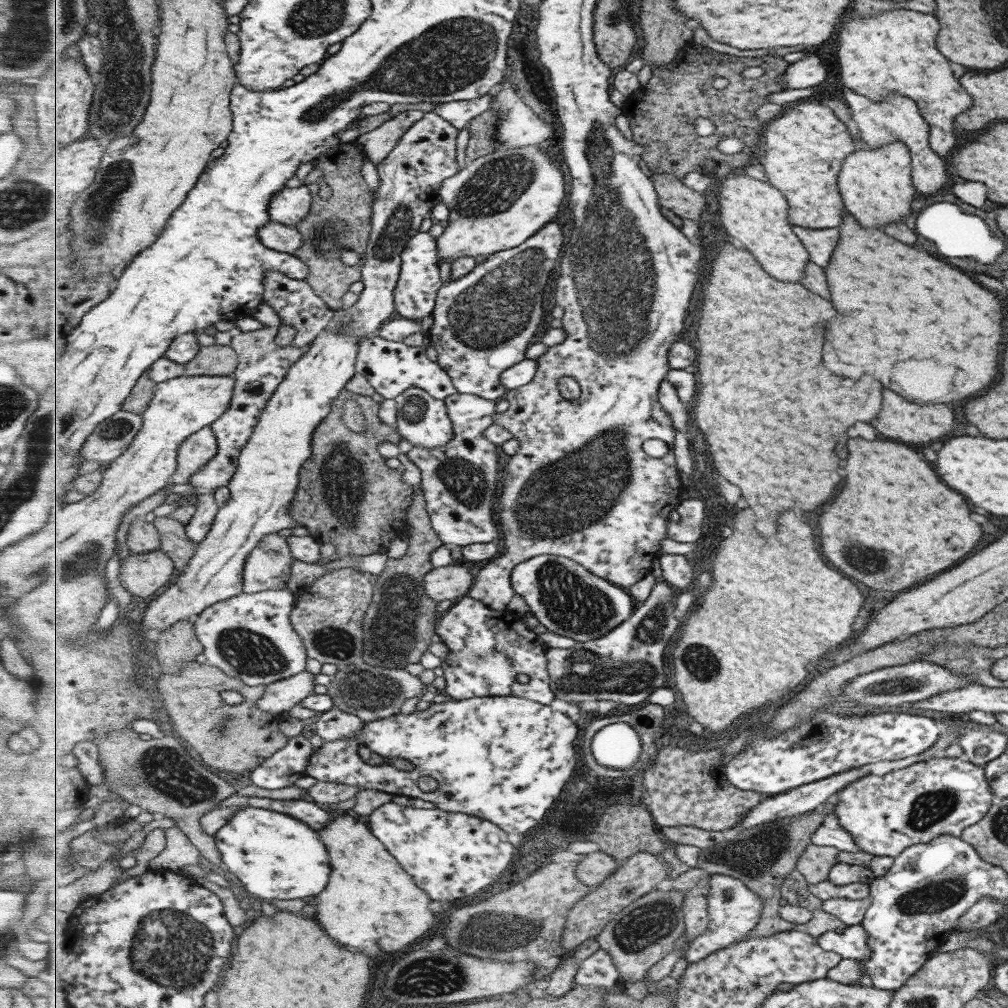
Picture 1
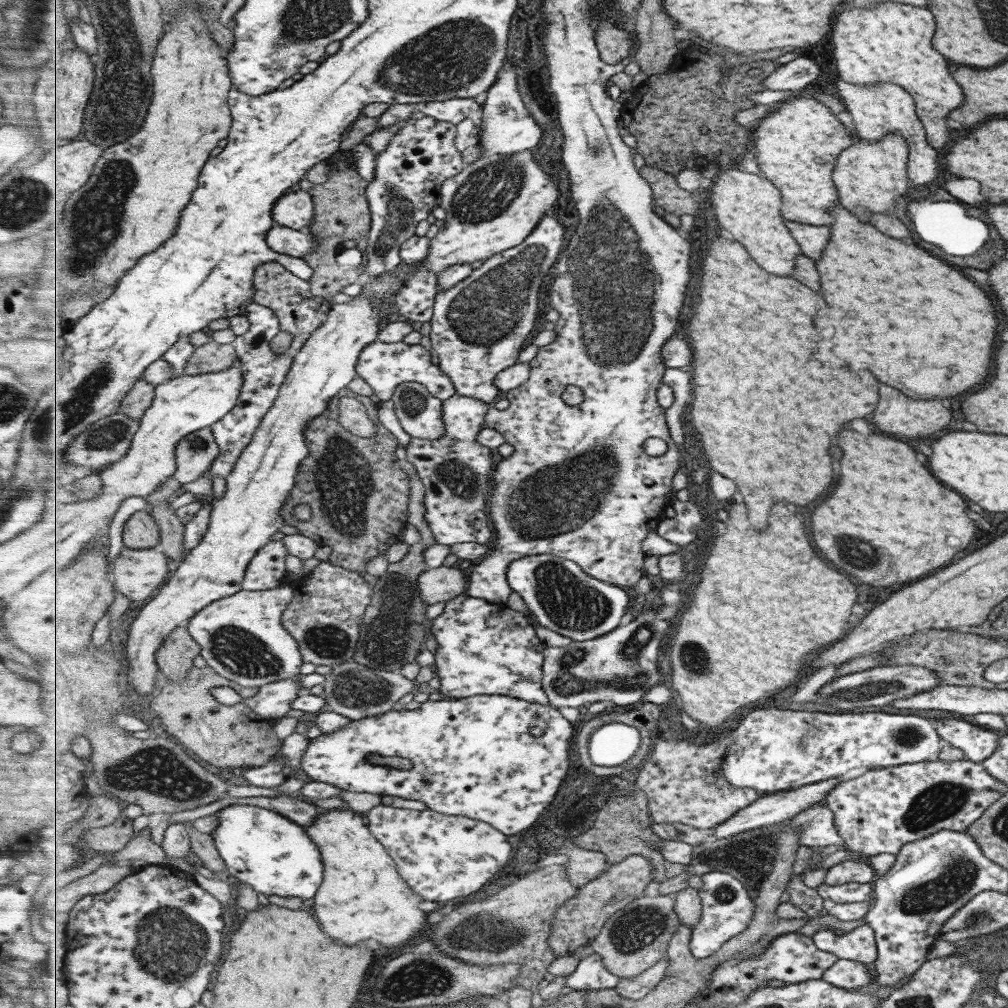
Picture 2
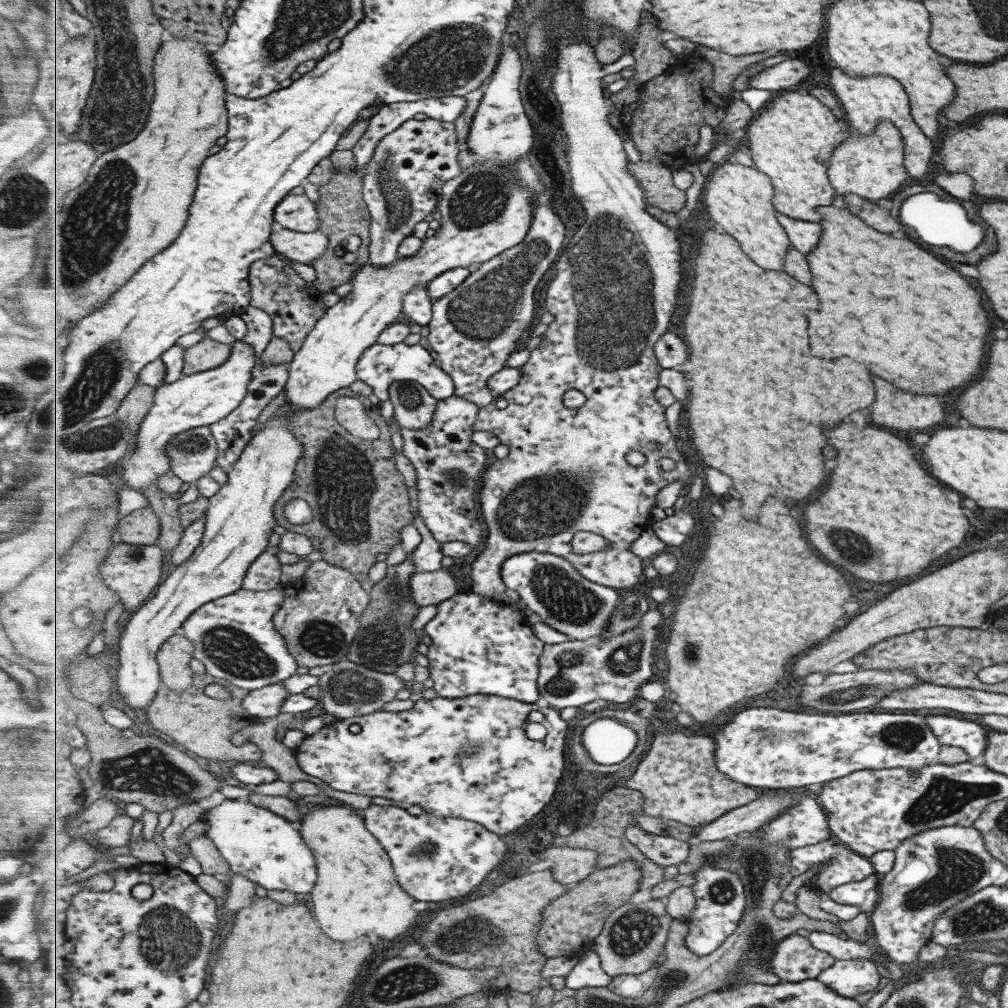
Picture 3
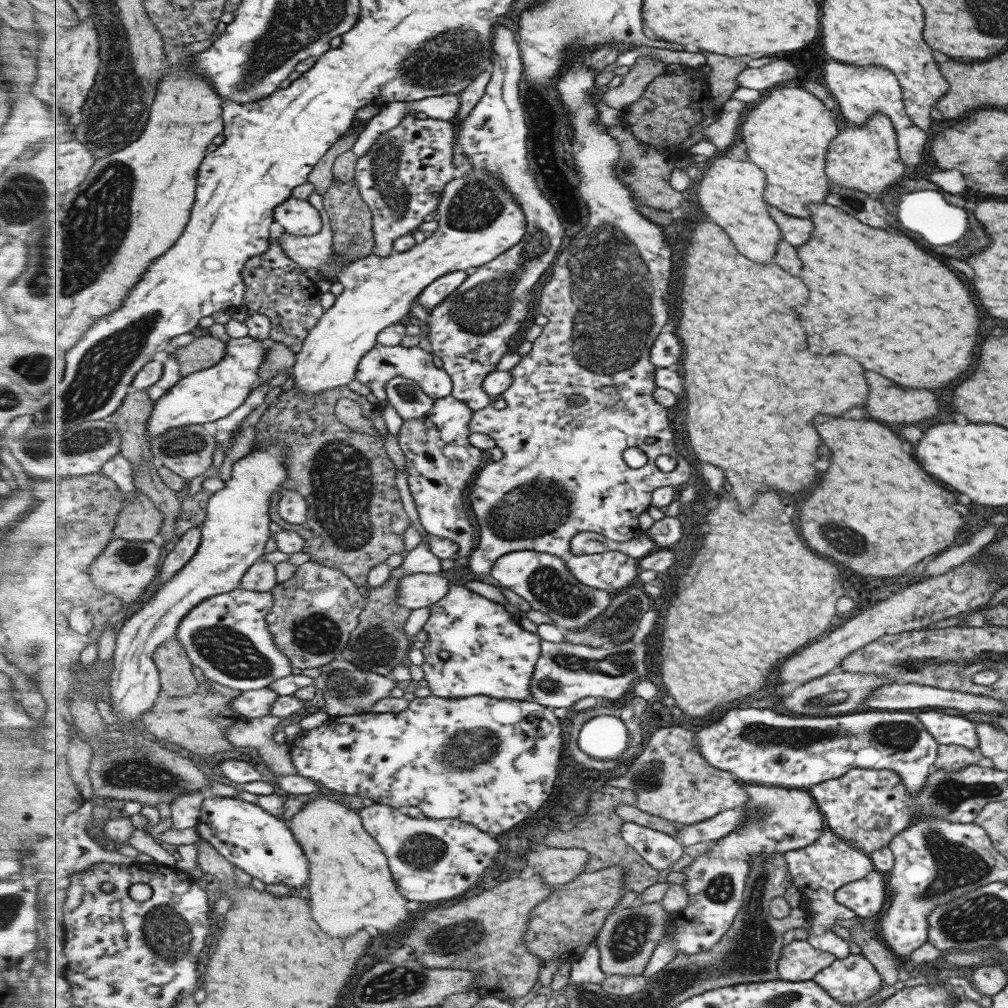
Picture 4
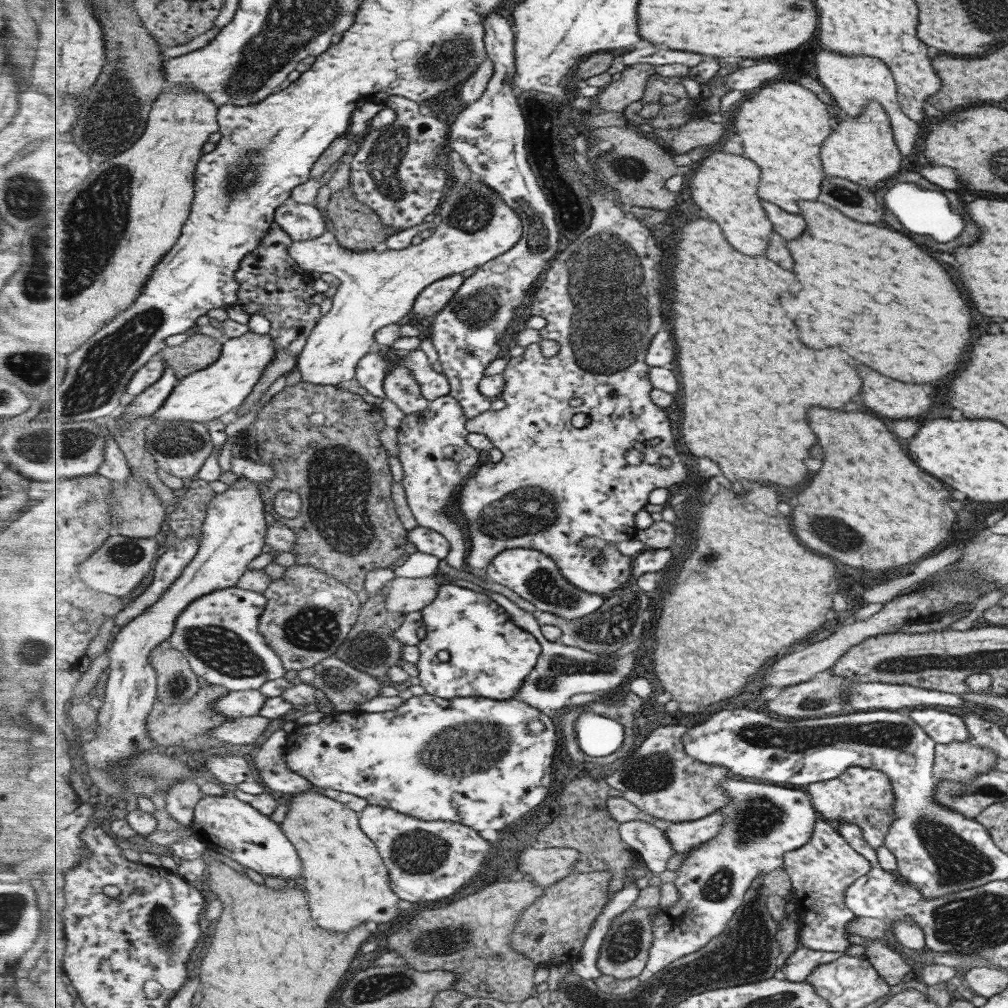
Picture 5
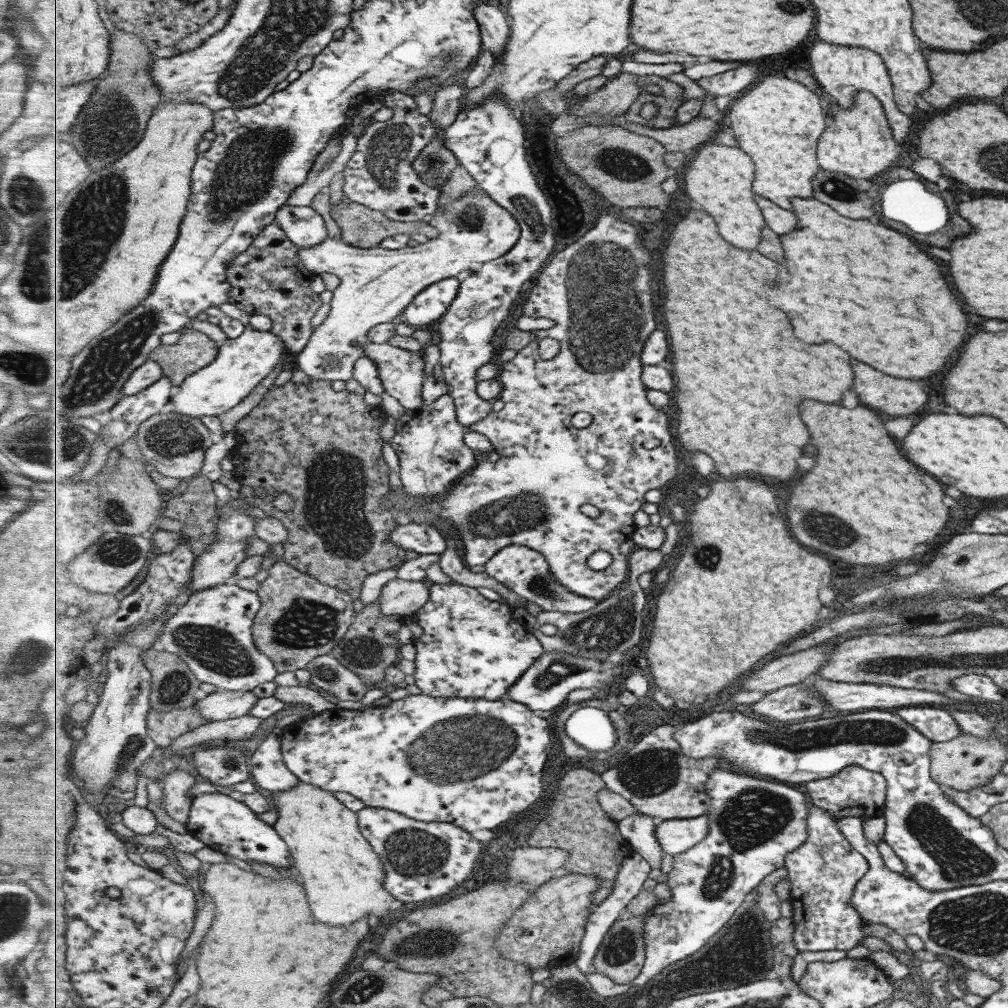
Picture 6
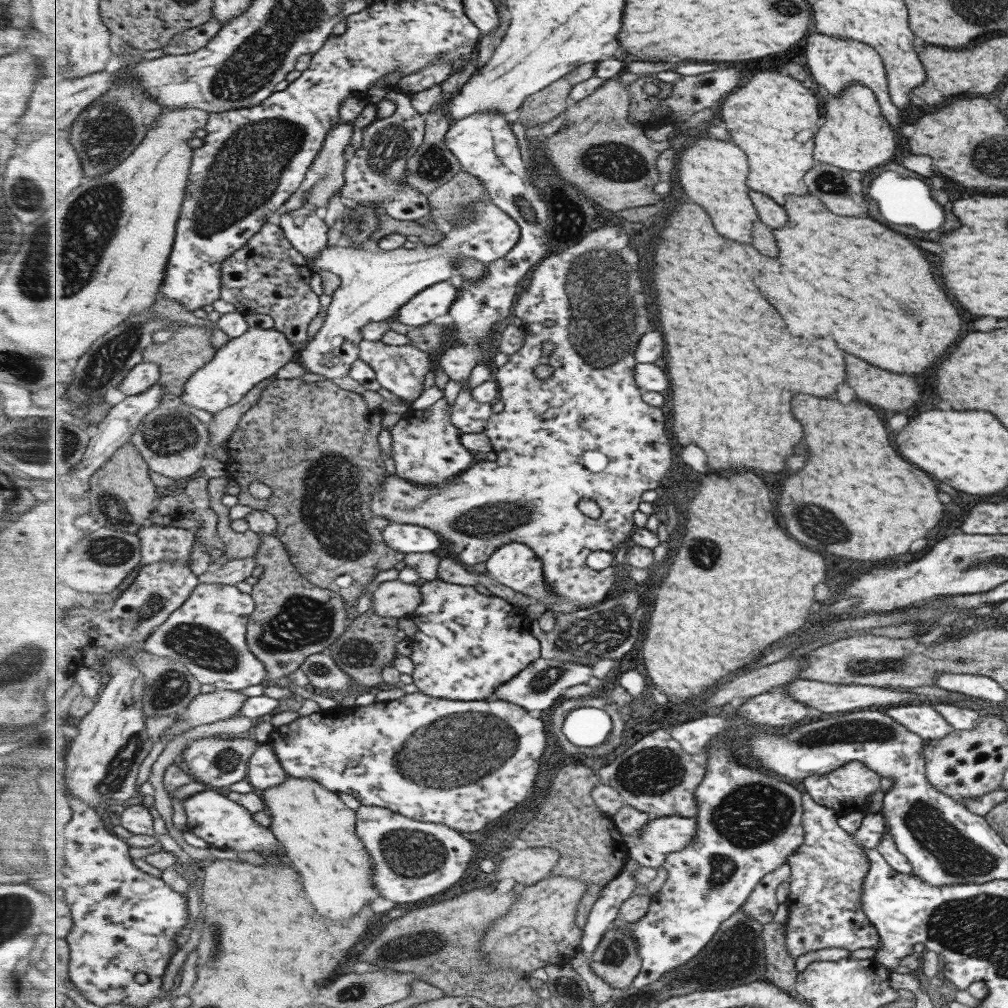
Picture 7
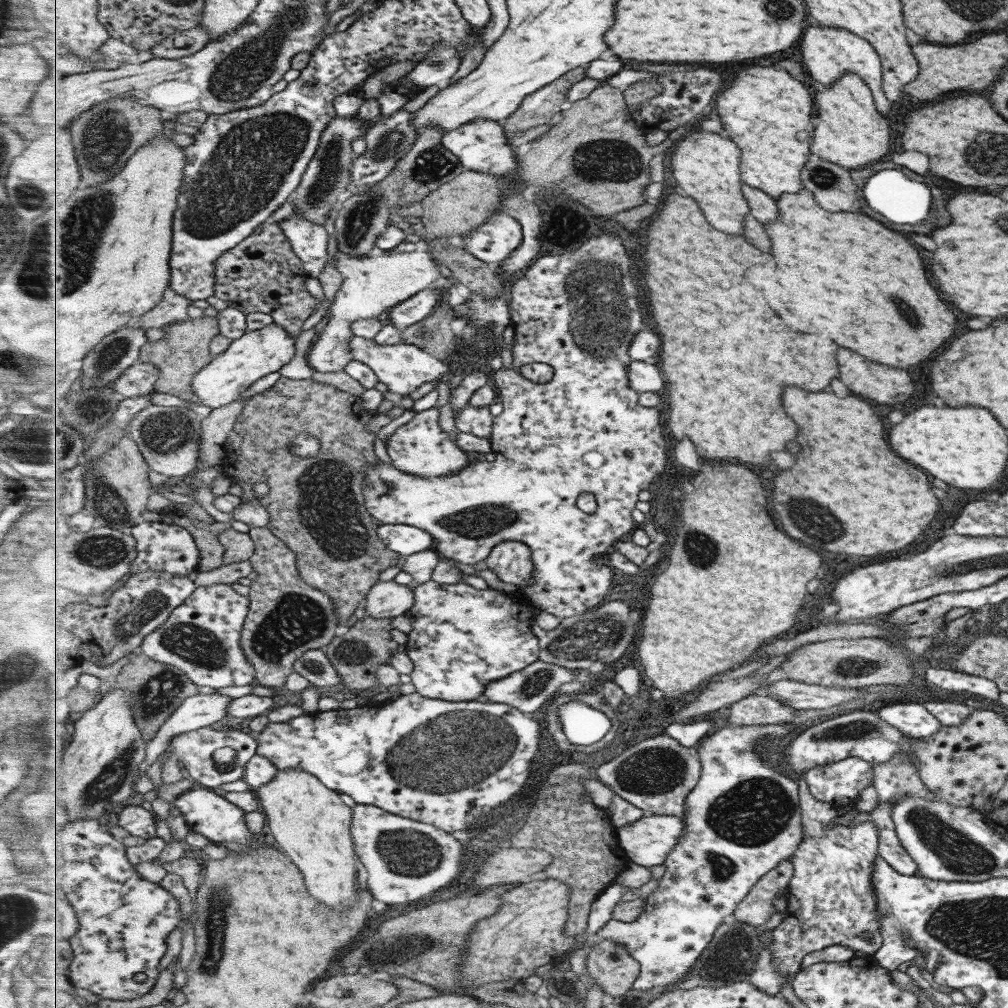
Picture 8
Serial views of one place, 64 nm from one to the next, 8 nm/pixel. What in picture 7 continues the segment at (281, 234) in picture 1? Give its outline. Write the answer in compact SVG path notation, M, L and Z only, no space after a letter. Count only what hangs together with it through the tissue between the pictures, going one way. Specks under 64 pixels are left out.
M479 201L473 204L471 219L453 226L446 236L443 241L432 245L420 244L412 249L401 247L390 251L363 250L349 247L347 242L338 242L333 246L329 244L312 264L308 263L315 273L322 270L337 275L341 284L332 296L325 324L319 334L299 351L298 358L307 371L332 380L350 376L353 363L360 358L365 326L395 319L400 314L400 308L434 284L449 281L456 274L458 266L467 260L475 259L489 265L495 260L503 259L520 242L522 228L493 201Z

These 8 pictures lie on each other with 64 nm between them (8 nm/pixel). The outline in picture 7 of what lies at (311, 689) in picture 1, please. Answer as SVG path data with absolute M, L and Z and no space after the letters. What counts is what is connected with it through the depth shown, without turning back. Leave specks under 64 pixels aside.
M215 690L212 693L201 693L199 696L196 696L193 702L179 713L177 722L173 722L172 728L167 730L167 734L161 740L155 742L148 759L141 764L139 776L137 776L137 796L139 795L143 798L144 794L141 792L141 786L145 782L149 783L152 767L161 757L169 742L172 742L177 735L189 731L193 727L213 724L214 722L238 716L241 708L245 706L245 702L249 698L249 695L234 690Z

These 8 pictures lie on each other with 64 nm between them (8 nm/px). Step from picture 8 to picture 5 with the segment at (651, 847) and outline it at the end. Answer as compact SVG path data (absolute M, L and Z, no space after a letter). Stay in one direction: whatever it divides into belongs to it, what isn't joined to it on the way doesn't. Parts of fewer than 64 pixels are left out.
M714 813L697 821L670 823L665 826L665 833L677 852L685 853L715 838L725 823L726 816Z

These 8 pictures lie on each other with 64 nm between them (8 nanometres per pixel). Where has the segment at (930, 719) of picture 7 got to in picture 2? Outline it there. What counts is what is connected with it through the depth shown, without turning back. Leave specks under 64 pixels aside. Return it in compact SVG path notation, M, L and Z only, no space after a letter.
M933 719L935 731L944 744L964 753L964 760L982 763L998 748L1000 732L961 719Z

